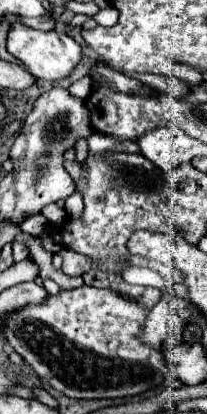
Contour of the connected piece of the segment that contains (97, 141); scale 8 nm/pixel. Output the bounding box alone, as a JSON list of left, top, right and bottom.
[87,134,141,154]

